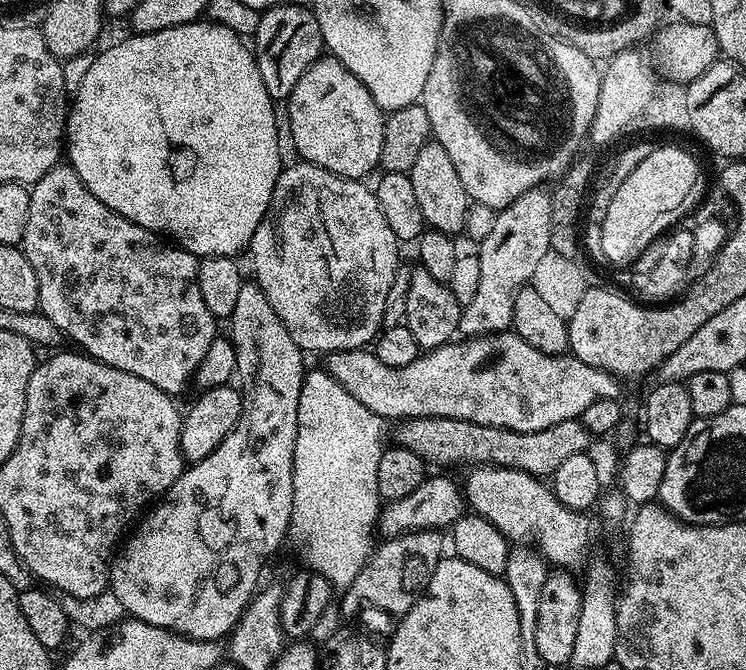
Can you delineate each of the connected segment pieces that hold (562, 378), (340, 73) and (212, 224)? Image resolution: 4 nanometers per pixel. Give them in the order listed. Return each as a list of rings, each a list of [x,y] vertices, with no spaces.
[[[515,331],[495,332],[489,336],[473,336],[457,342],[449,342],[425,351],[416,357],[410,366],[386,366],[368,348],[355,348],[341,352],[327,353],[326,371],[346,390],[354,394],[366,410],[383,416],[385,421],[411,420],[414,416],[437,416],[474,422],[482,426],[505,428],[515,432],[546,430],[546,426],[558,426],[558,422],[583,417],[586,406],[599,400],[620,400],[621,381],[617,377],[590,366],[571,354],[551,356],[534,350]]]
[[[324,54],[313,62],[310,70],[306,70],[306,74],[302,74],[302,78],[298,80],[298,86],[294,86],[294,90],[288,95],[286,107],[292,144],[301,161],[317,164],[334,174],[359,181],[380,168],[385,113],[374,102],[370,90],[366,90],[360,79],[350,74],[350,70],[346,70],[346,66],[342,66],[342,62],[338,62],[335,56]]]
[[[201,18],[193,22],[193,24],[183,24],[182,26],[170,26],[166,30],[158,30],[157,32],[141,32],[139,34],[129,35],[129,40],[120,40],[117,44],[112,44],[99,57],[93,59],[92,65],[86,70],[86,74],[82,78],[82,82],[78,86],[78,90],[74,94],[74,99],[70,104],[68,113],[68,123],[66,125],[66,160],[73,170],[78,174],[78,178],[82,178],[82,182],[86,186],[86,190],[90,190],[90,194],[94,194],[94,198],[98,198],[98,202],[102,202],[106,206],[110,206],[110,210],[114,210],[118,214],[122,214],[122,218],[126,218],[130,222],[134,222],[138,226],[142,226],[146,230],[155,232],[161,237],[167,238],[169,241],[175,242],[179,247],[192,253],[197,258],[205,256],[231,256],[239,257],[239,252],[249,247],[254,238],[254,234],[258,230],[258,226],[262,222],[262,218],[268,213],[268,203],[272,200],[274,194],[274,186],[278,182],[282,171],[282,163],[280,164],[280,132],[276,129],[276,108],[277,105],[270,98],[270,94],[266,90],[266,86],[262,82],[262,74],[258,74],[258,66],[256,58],[251,47],[248,48],[245,41],[238,34],[234,34],[234,30],[230,30],[221,24],[213,24],[207,19]]]

